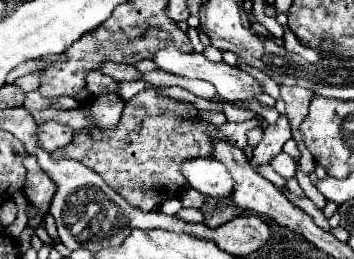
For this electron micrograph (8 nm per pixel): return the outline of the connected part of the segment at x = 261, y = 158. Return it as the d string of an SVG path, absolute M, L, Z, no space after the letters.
M281 115L277 119L277 123L269 125L267 129L263 129L263 139L261 143L253 149L253 159L251 165L259 167L259 165L267 165L269 159L275 153L281 153L285 141L291 139L291 129L289 129L289 121L285 115Z

